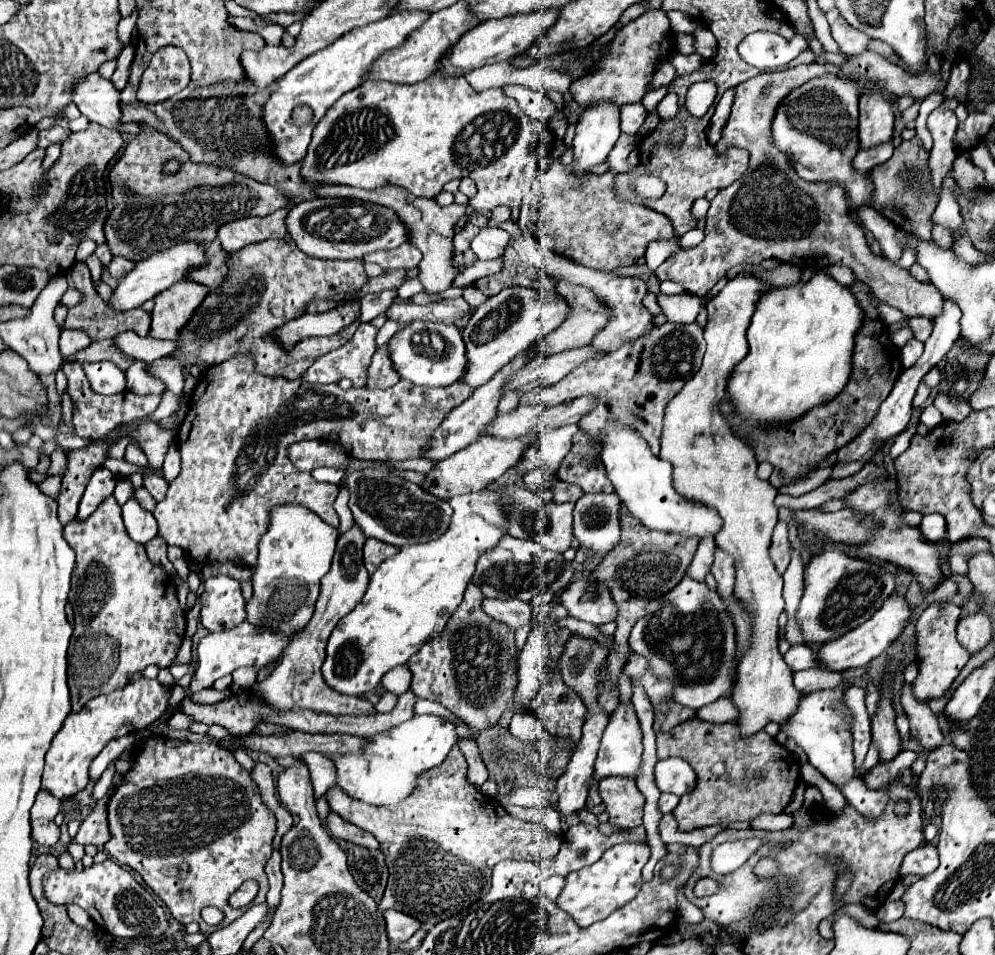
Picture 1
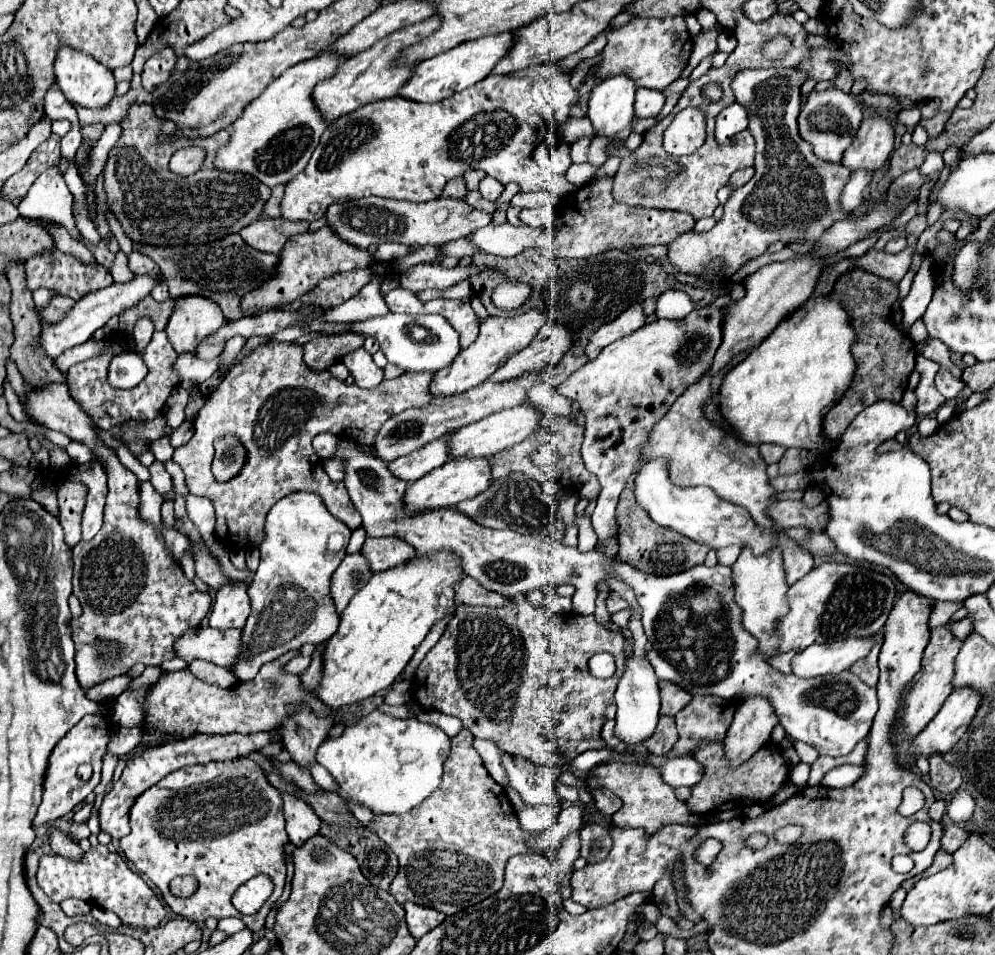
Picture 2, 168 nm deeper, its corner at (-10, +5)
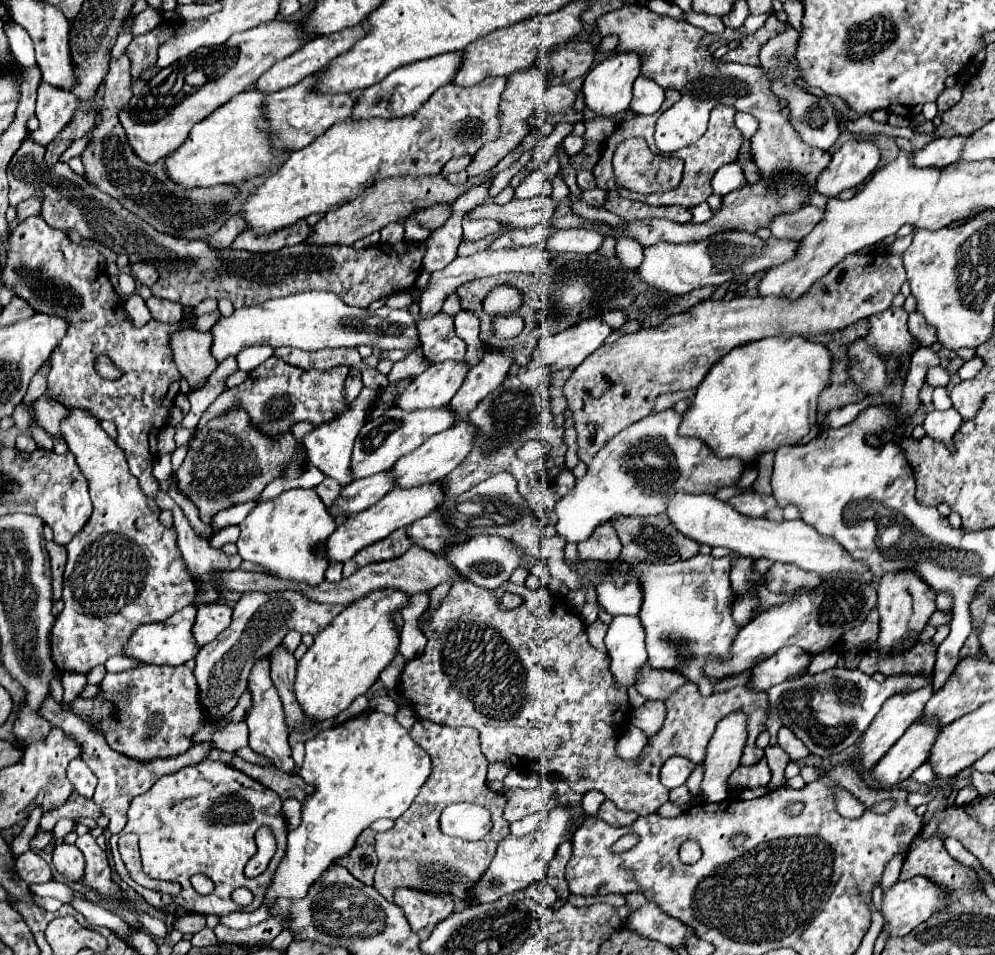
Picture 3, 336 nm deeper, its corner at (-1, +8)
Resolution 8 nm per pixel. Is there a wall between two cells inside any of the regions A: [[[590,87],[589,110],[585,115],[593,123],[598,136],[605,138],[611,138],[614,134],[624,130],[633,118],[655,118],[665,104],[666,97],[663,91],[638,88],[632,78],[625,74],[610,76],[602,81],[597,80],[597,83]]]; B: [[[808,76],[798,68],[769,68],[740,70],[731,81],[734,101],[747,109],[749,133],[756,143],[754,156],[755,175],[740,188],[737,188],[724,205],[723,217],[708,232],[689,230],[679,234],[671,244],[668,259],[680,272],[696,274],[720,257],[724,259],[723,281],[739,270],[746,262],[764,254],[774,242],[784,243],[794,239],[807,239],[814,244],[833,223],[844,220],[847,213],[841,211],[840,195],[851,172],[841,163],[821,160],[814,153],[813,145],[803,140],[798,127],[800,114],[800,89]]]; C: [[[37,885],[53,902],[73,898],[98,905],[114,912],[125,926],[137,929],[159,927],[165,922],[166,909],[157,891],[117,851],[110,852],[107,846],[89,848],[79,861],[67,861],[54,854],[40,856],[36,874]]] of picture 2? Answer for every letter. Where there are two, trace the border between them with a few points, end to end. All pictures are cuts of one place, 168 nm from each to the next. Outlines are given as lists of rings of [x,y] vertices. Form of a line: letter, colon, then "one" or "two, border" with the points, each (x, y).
A: two, border (638, 88), (635, 91), (633, 103), (635, 117)
B: one
C: one

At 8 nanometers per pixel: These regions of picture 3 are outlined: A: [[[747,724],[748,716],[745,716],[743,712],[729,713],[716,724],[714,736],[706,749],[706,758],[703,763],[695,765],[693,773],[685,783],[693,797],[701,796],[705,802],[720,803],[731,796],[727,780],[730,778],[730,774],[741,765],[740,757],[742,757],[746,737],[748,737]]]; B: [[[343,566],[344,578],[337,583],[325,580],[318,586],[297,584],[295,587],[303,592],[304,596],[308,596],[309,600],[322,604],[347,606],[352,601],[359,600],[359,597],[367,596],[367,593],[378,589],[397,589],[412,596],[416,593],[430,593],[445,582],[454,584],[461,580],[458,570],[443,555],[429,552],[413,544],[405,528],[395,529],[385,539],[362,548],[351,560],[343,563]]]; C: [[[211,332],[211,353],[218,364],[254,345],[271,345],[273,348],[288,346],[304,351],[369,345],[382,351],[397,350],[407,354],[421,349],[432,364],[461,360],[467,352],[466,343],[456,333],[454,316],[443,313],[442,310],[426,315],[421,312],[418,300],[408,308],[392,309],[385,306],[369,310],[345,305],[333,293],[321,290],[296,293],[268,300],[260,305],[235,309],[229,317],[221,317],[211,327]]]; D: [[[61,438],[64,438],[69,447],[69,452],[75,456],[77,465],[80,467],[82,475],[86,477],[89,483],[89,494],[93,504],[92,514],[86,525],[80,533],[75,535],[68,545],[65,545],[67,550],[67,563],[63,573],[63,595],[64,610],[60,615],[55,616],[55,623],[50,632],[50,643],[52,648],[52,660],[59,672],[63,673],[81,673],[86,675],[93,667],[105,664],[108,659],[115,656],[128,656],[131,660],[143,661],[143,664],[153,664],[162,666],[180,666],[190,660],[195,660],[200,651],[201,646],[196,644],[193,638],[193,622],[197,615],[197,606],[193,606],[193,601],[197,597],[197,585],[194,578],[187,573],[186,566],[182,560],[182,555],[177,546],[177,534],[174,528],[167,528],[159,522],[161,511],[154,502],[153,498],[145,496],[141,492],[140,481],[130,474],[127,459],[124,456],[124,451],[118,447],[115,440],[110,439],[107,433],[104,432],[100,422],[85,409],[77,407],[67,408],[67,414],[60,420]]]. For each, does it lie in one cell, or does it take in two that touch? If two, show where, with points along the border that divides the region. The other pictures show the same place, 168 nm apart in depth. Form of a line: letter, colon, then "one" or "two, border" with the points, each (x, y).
A: two, border (703, 763), (703, 775), (700, 781), (701, 795)
B: two, border (413, 544), (402, 555), (366, 564), (344, 578)
C: two, border (408, 308), (417, 328), (421, 348)
D: two, border (192, 605), (184, 606), (163, 621), (140, 624), (125, 643), (125, 655)

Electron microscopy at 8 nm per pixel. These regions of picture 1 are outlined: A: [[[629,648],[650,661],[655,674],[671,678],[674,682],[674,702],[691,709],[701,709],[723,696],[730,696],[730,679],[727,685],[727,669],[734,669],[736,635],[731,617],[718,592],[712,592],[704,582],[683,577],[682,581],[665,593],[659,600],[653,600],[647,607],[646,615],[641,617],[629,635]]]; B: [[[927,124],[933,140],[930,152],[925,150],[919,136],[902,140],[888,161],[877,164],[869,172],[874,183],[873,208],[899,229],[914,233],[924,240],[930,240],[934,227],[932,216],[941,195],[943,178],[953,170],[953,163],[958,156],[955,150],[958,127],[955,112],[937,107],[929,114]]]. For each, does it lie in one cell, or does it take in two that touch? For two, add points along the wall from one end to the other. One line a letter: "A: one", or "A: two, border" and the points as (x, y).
A: one
B: two, border (930, 152), (928, 156), (930, 180), (932, 185), (940, 190)

